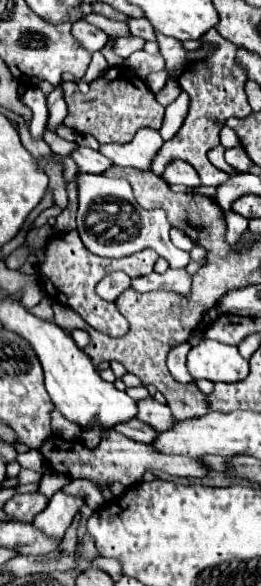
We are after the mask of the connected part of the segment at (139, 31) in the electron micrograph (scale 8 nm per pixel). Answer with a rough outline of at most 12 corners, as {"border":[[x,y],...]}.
{"border":[[144,17],[130,19],[134,37],[156,41],[154,27]]}

